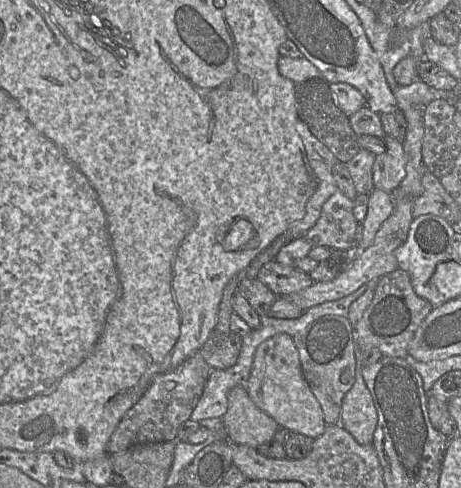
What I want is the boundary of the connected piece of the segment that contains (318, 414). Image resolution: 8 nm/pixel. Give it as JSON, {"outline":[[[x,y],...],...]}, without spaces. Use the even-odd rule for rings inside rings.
{"outline":[[[278,333],[257,347],[246,389],[254,404],[272,417],[279,427],[313,439],[324,433],[327,427],[324,414],[303,376],[292,336]]]}

